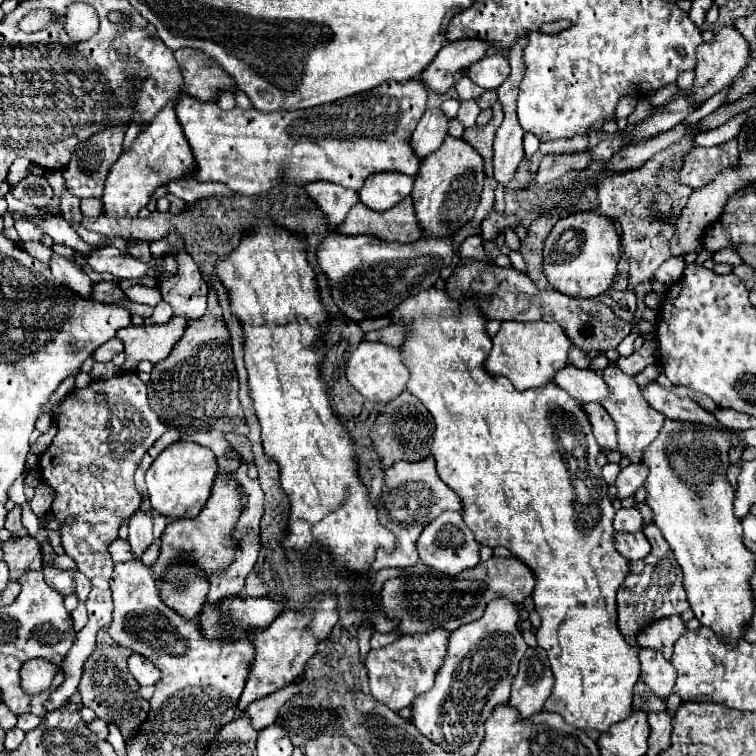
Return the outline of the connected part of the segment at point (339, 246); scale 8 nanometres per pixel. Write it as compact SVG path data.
M330 233L316 249L316 259L330 285L330 297L350 321L364 321L392 313L402 301L430 289L442 267L452 263L452 239L420 239L414 243L386 243L376 237L348 237Z

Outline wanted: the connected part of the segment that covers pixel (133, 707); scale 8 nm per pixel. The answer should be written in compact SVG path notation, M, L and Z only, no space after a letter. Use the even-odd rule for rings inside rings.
M104 645L100 649L94 649L92 655L88 657L88 661L84 663L82 681L78 685L78 691L82 695L82 705L94 709L98 719L116 725L120 729L120 733L124 735L124 739L128 739L132 733L136 733L136 729L140 729L140 721L146 721L146 717L148 717L148 701L144 701L144 703L138 701L140 685L132 677L132 673L128 673L130 655L132 655L132 651L128 647L120 647L120 645Z

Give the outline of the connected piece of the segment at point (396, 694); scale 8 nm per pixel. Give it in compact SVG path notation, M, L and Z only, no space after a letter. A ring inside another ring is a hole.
M428 631L428 633L414 633L398 637L394 643L372 649L366 657L366 669L370 677L370 691L374 699L388 705L394 711L400 711L412 703L412 699L434 685L434 675L440 669L446 645L448 645L448 631Z

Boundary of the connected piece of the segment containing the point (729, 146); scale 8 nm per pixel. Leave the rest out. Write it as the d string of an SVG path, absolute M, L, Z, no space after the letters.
M736 139L710 147L710 149L694 149L678 175L678 181L698 189L710 183L716 173L720 173L726 167L734 167L738 163L738 145Z

